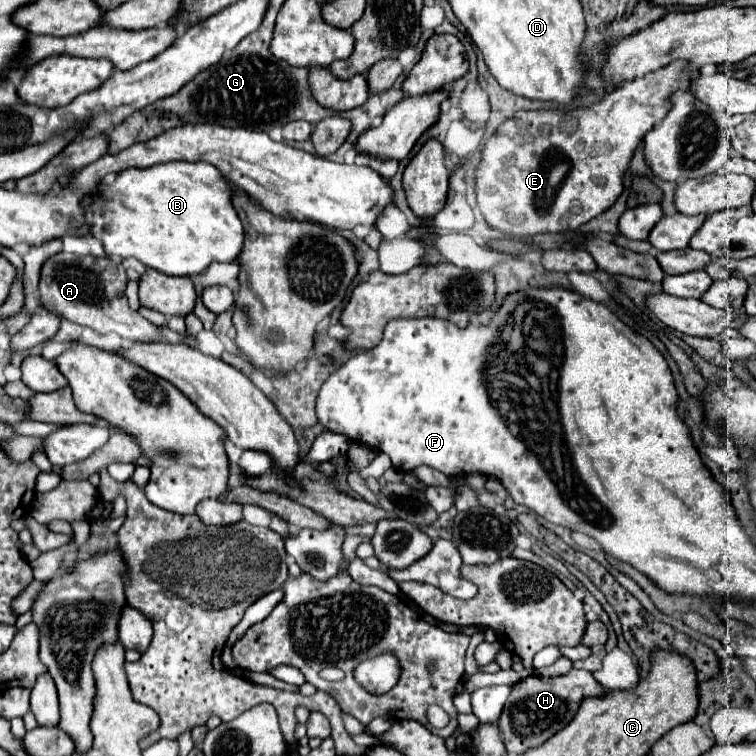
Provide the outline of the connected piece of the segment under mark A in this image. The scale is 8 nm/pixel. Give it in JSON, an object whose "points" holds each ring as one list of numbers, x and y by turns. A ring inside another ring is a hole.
{"points":[[57,252,47,258,41,268,39,292,43,308,61,314,61,318,71,320,81,326,89,326,101,334,115,332,129,340,153,342,167,340,175,342,179,336,169,328,157,328,147,322,141,314,133,312,125,296,127,274,119,258,95,258,95,256,77,256,69,252]]}

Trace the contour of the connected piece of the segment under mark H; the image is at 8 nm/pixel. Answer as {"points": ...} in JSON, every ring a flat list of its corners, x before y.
{"points":[[571,668,563,676,541,678,541,676,533,674,521,682,513,684,509,702,505,702,505,710,499,718,499,732,505,742,505,748,509,752,523,754,529,748,541,746,545,740,549,740,553,734,557,734,561,728,565,728,573,720,583,698,601,696,603,692,605,692,605,688,593,678,591,672,575,670,575,668]]}

